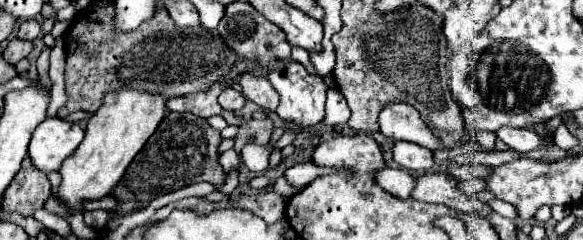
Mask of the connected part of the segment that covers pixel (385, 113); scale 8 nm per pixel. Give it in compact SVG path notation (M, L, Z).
M389 102L379 114L379 132L391 140L415 142L429 150L441 148L431 128L419 118L419 112L411 104Z

